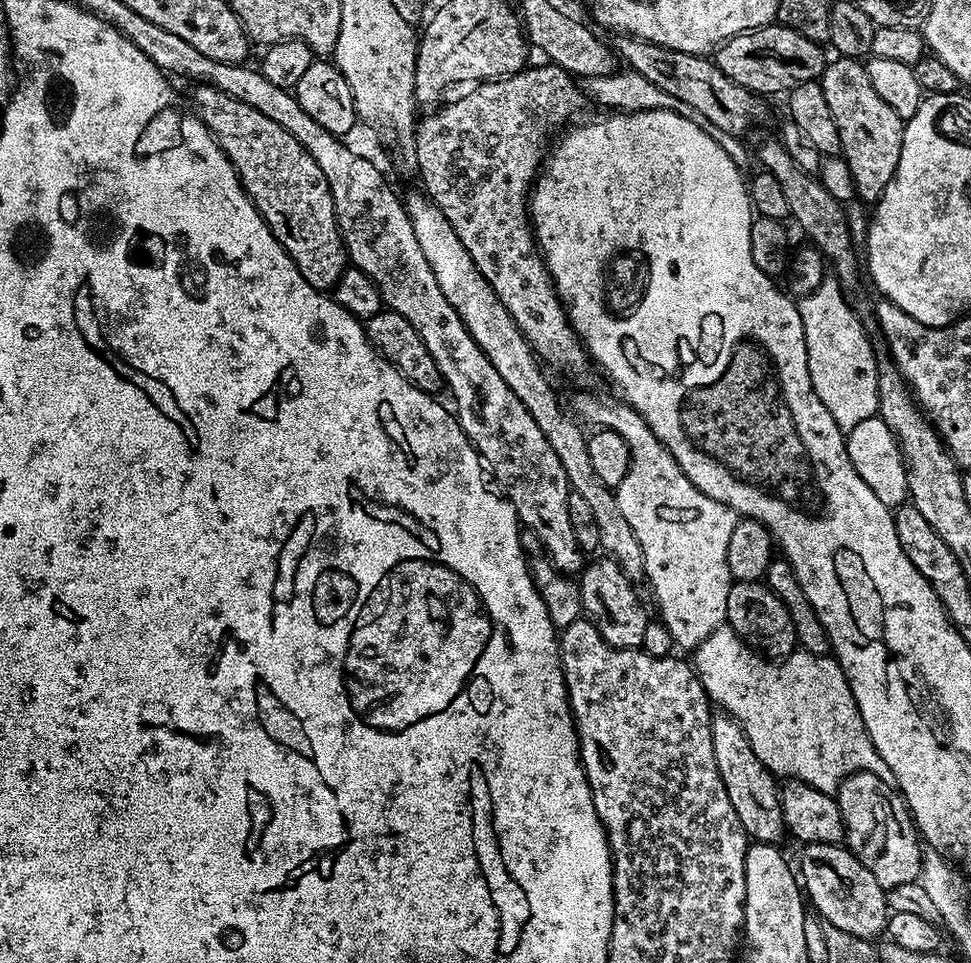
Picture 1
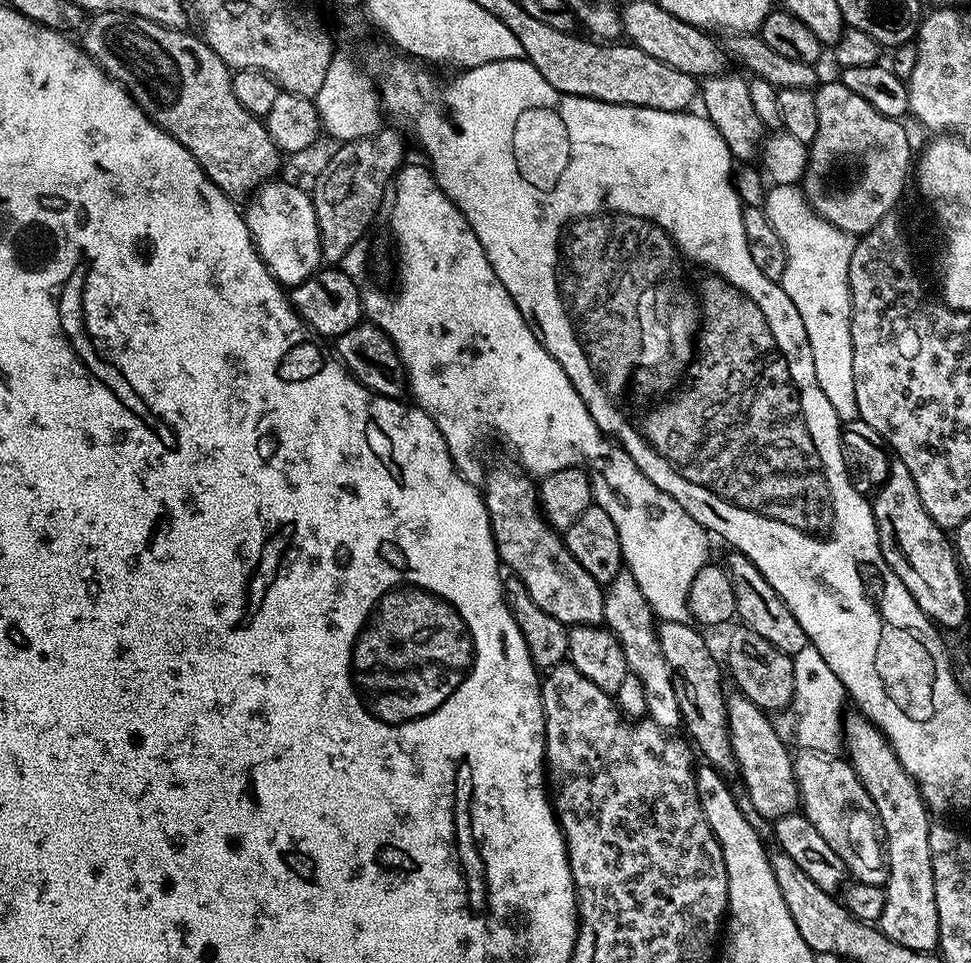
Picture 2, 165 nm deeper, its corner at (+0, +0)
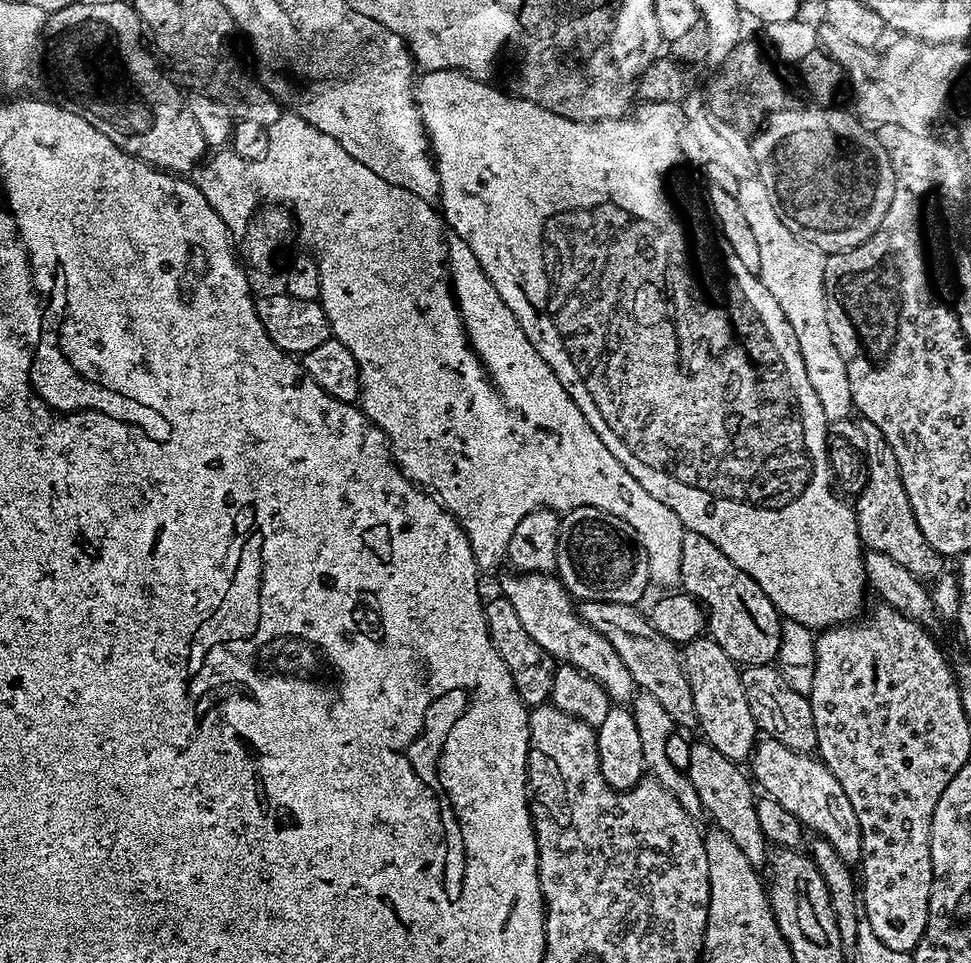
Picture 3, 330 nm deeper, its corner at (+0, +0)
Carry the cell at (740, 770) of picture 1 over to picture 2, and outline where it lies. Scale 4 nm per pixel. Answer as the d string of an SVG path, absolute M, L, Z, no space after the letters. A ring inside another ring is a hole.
M666 620L659 625L658 631L662 654L666 654L676 682L676 697L683 727L688 727L695 751L699 755L701 752L703 759L721 774L728 774L728 771L736 768L736 759L728 729L728 696L724 692L725 673L721 661L720 664L716 661L711 646L704 641L704 632L691 623Z

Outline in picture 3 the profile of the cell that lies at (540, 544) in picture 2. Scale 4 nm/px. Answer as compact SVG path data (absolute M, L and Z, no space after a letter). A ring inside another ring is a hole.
M543 572L509 573L501 578L499 591L514 606L526 634L554 660L574 665L580 672L598 681L615 705L631 703L636 687L630 672L616 654L614 646L580 619L573 597L565 590L559 577Z

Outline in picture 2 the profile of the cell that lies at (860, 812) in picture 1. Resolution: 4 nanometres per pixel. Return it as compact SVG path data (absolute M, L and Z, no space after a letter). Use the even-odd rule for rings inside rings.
M797 751L794 774L800 783L802 815L826 838L826 846L842 858L845 869L857 881L883 885L888 878L888 862L882 843L880 817L866 786L847 759L827 752Z

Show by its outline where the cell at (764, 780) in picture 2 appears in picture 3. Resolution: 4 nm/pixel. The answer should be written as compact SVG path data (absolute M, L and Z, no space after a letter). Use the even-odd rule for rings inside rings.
M711 638L688 642L682 652L682 667L694 698L696 724L704 731L703 739L726 758L747 761L758 743L758 729L754 714L750 714L746 690L740 681L741 669Z

